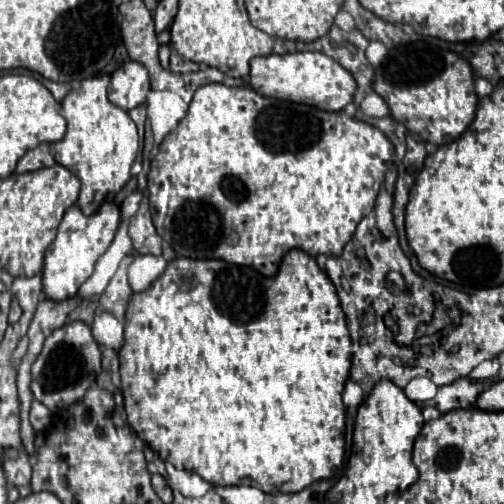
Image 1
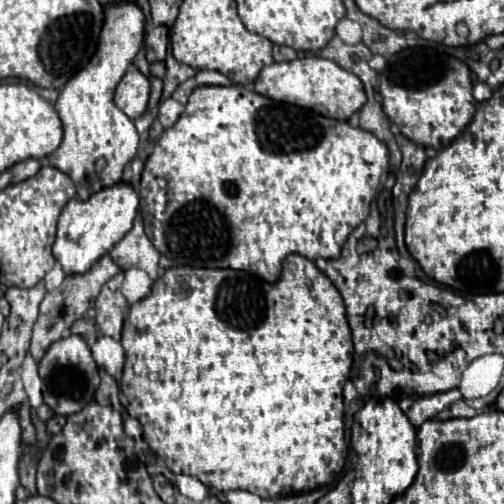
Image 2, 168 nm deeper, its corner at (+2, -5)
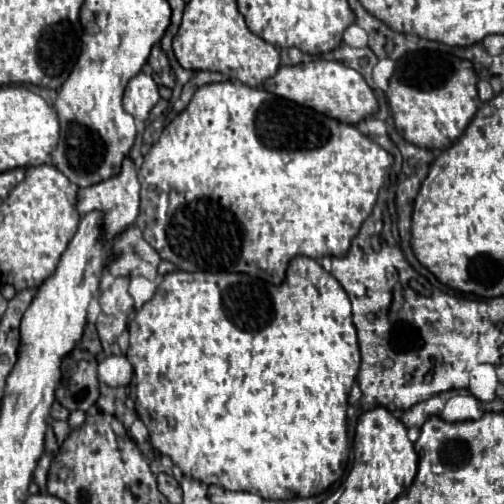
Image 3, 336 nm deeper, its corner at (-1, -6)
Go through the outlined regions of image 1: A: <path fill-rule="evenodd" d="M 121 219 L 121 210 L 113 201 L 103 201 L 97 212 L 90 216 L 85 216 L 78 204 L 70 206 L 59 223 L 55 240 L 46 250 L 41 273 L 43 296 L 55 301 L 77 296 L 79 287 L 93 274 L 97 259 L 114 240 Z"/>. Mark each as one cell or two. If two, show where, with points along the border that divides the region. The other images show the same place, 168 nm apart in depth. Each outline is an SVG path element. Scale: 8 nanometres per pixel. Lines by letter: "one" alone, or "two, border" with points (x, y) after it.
A: one

